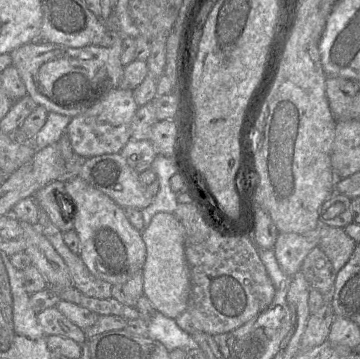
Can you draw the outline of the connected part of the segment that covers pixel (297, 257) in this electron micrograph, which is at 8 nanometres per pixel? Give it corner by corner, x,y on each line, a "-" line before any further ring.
320,221
317,227
309,232
279,233
274,252
282,271
292,277
301,270
302,263
307,254
319,245
322,229
328,226

